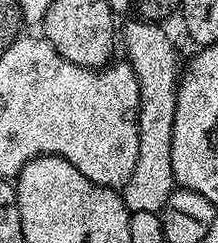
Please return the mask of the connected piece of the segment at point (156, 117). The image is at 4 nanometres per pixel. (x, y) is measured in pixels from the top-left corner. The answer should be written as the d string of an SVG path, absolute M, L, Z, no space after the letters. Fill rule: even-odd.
M134 19L122 26L121 33L127 36L126 60L137 75L139 88L139 146L137 167L133 175L121 186L123 202L131 213L149 211L162 213L169 195L177 188L171 162L173 139L173 115L175 114L175 90L179 87L181 61L175 54L175 45L162 24Z

